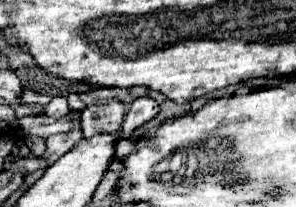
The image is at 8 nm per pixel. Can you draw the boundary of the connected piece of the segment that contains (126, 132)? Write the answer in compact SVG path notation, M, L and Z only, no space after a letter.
M148 96L134 100L132 106L130 106L130 110L128 110L128 114L126 114L126 118L124 118L122 134L120 136L122 138L128 138L134 128L138 128L140 124L152 120L158 114L158 110L160 110L158 108L158 102L152 100L152 98L148 98Z

